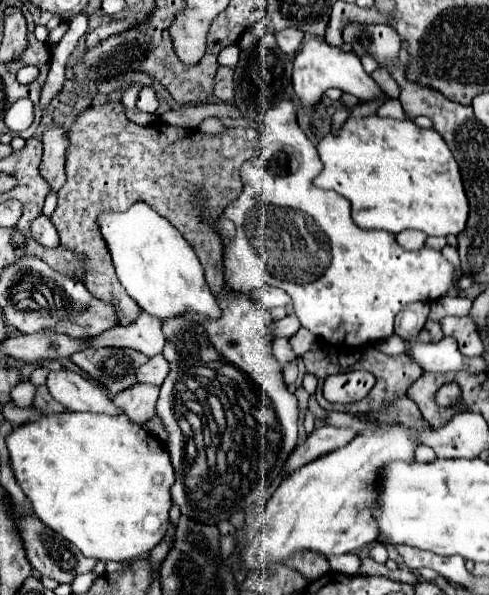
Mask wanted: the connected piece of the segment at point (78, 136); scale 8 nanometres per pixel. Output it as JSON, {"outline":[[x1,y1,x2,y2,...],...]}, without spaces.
{"outline":[[109,101,101,107,87,107,81,111,67,131,67,141,67,183,57,193,57,209,51,223,57,227,65,249,73,249,83,257,85,267,79,277,81,283,85,283,97,299,111,301,117,307,121,325,133,323,141,313,141,307,123,291,123,285,115,275,111,255,97,227,101,211,125,211,135,201,149,203,161,217,171,221,195,249,211,291,217,293,223,287,221,241,213,227,207,227,201,219,201,211,195,207,193,197,203,191,203,195,207,195,207,209,219,217,241,193,239,167,261,151,261,131,249,127,247,139,247,129,243,127,207,135,197,129,183,129,167,123,137,125,125,117,121,103]]}

